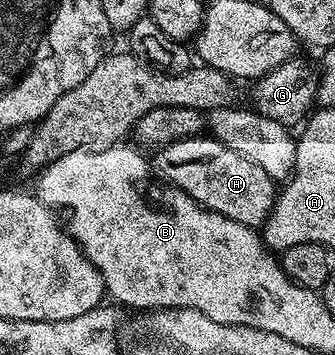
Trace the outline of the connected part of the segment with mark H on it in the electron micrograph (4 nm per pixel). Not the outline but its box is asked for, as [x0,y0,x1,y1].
[153,134,277,230]

